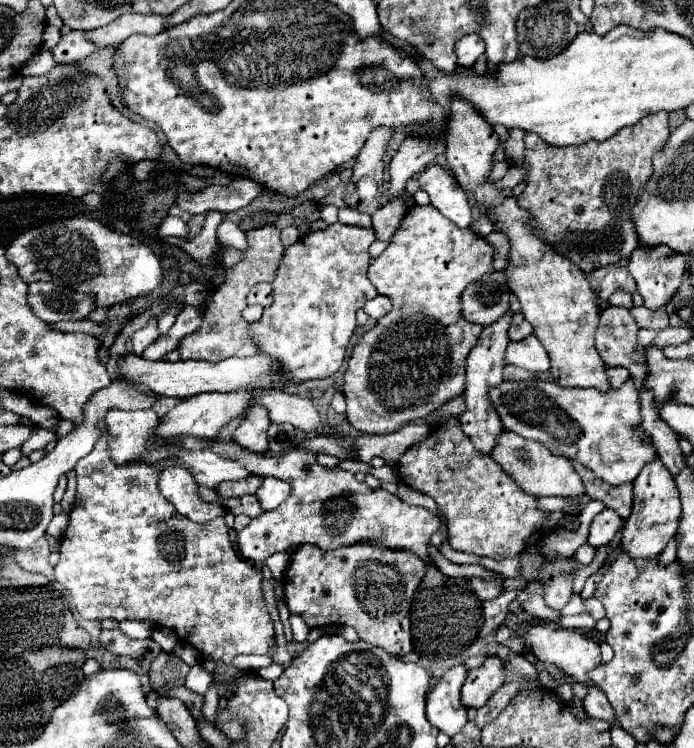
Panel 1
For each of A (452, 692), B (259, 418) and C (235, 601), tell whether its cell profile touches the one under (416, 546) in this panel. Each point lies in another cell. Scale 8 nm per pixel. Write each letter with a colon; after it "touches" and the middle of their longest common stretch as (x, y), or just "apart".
A: apart
B: touches (248, 449)
C: touches (244, 559)

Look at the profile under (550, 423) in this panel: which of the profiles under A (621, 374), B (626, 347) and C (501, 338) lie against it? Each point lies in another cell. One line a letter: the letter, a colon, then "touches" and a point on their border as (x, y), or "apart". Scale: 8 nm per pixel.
A: touches (621, 384)
B: touches (634, 381)
C: touches (493, 404)

